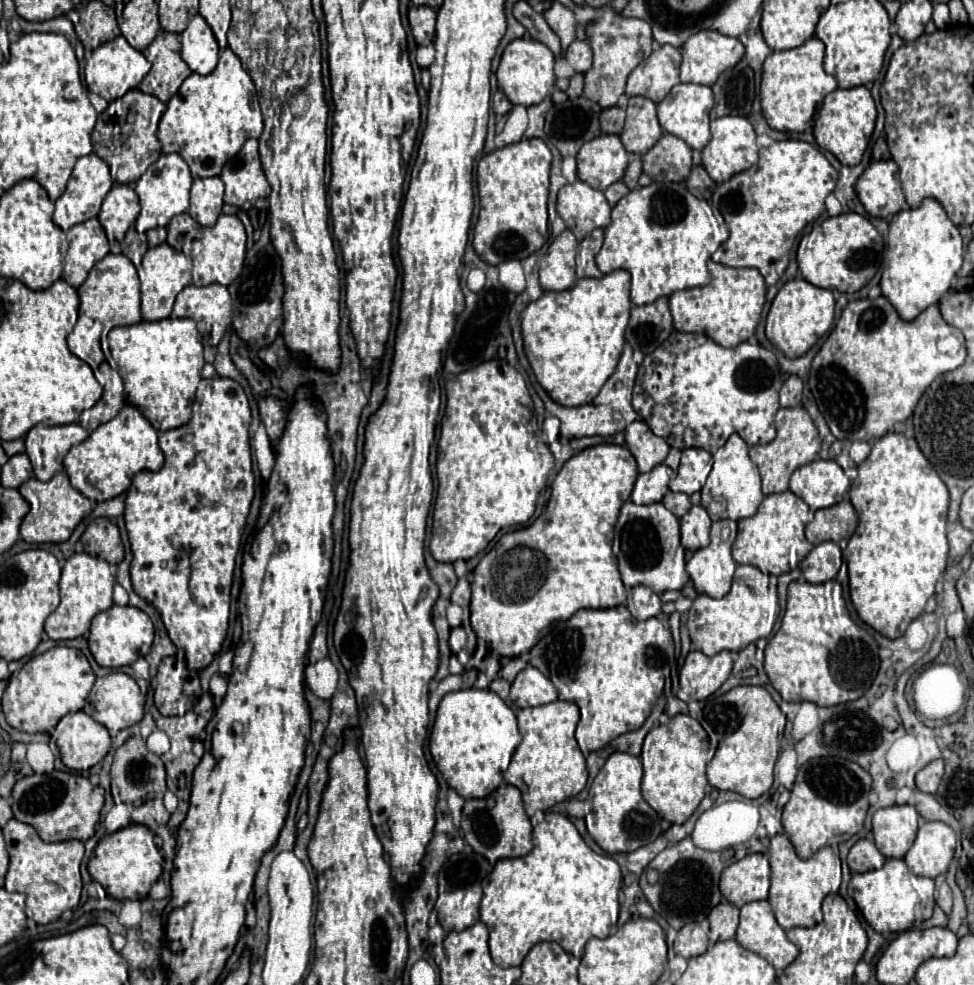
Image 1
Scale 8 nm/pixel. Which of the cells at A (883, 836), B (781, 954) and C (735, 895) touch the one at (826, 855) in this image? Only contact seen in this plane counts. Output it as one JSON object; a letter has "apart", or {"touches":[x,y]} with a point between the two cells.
{"A":"apart","B":{"touches":[775,916]},"C":{"touches":[769,875]}}

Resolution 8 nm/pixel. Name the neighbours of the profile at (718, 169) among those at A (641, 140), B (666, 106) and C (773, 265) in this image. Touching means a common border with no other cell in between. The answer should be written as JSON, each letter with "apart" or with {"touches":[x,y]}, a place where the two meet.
{"A":"apart","B":{"touches":[710,135]},"C":{"touches":[740,171]}}

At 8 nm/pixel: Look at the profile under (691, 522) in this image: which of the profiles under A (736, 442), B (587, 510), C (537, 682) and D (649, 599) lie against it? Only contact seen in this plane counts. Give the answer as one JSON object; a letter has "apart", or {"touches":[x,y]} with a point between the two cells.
{"A":{"touches":[706,512]},"B":"apart","C":"apart","D":"apart"}

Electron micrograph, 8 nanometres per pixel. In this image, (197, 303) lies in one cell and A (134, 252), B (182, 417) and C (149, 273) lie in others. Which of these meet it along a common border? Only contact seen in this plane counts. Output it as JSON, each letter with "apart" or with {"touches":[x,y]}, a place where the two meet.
{"A":"apart","B":{"touches":[194,322]},"C":{"touches":[176,297]}}

